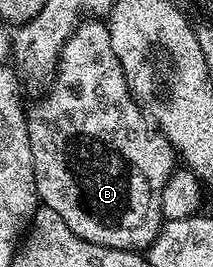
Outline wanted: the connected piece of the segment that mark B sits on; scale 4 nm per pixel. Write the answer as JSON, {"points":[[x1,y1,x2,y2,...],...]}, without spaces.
{"points":[[89,17,77,24,69,40,61,46,57,70,41,97,27,111,38,200,55,209,63,217,63,225,83,237,83,241,124,251,148,248,163,222,161,190,175,170,175,152,130,95,111,49,109,28,100,18]]}

